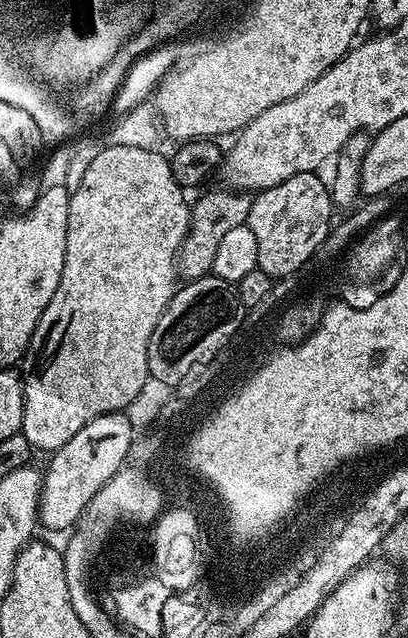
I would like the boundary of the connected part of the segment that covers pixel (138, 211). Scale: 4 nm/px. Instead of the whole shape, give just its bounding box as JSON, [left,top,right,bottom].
[22,143,190,453]

